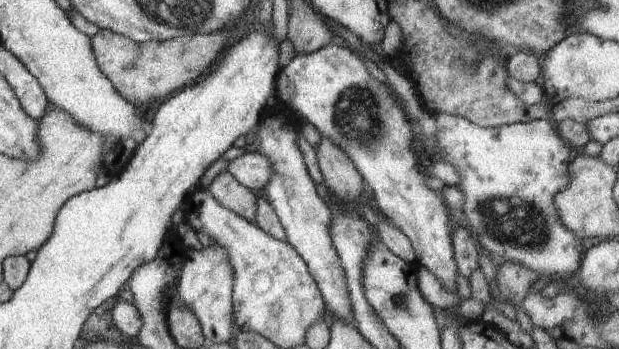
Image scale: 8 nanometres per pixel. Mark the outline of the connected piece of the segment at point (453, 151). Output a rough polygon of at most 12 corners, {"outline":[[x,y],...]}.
{"outline":[[437,114],[435,160],[496,262],[555,281],[582,240],[553,201],[571,147],[547,119]]}

